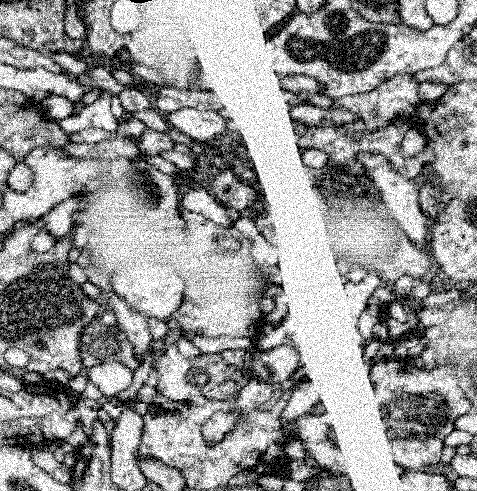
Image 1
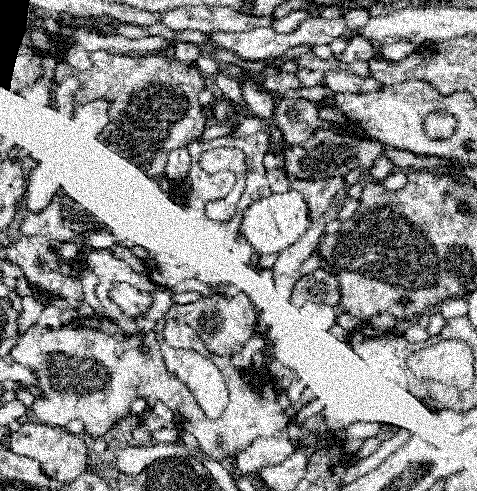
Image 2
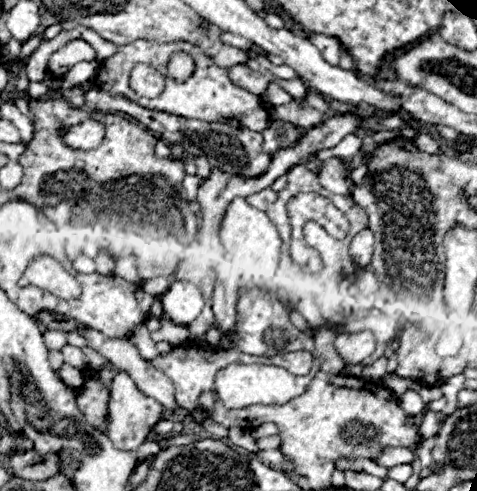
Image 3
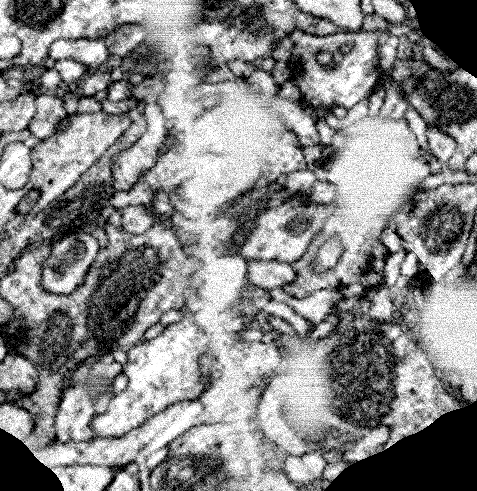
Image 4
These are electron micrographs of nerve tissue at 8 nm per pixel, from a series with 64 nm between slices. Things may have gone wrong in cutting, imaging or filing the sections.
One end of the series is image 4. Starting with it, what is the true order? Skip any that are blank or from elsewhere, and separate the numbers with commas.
4, 3, 2, 1

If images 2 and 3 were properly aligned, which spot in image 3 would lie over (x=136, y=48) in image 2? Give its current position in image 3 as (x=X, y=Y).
(x=451, y=150)

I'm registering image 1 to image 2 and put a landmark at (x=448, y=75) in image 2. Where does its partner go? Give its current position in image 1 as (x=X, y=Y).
(x=17, y=131)

